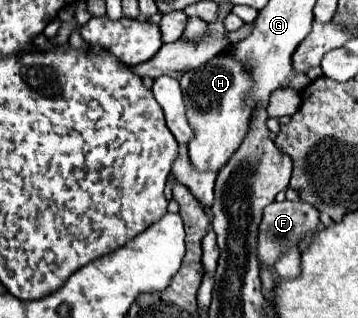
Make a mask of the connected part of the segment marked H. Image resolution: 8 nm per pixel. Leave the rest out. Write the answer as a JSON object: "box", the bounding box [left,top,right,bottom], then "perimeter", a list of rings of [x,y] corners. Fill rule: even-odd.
{"box":[181,53,253,171],"perimeter":[[[223,53],[213,57],[199,69],[187,71],[181,77],[181,91],[187,107],[187,119],[193,127],[193,139],[189,141],[189,159],[197,171],[219,171],[231,155],[243,143],[253,113],[253,103],[245,101],[245,93],[251,89],[249,71]]]}

